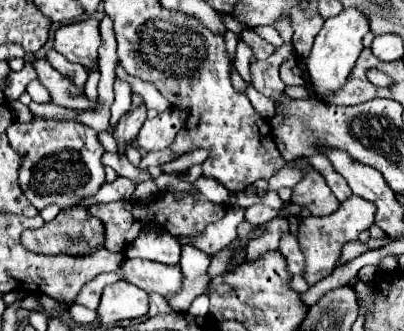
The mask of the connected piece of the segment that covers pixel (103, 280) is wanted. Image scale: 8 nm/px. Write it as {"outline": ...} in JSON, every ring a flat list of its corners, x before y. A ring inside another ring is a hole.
{"outline":[[121,271,97,275,93,281,89,281,89,283,81,289,81,293,79,293,79,297,75,299,75,303,85,305,85,307,89,307,89,309,97,309,103,287,109,285,109,283,115,283,115,281,119,281,119,279,121,279]]}

